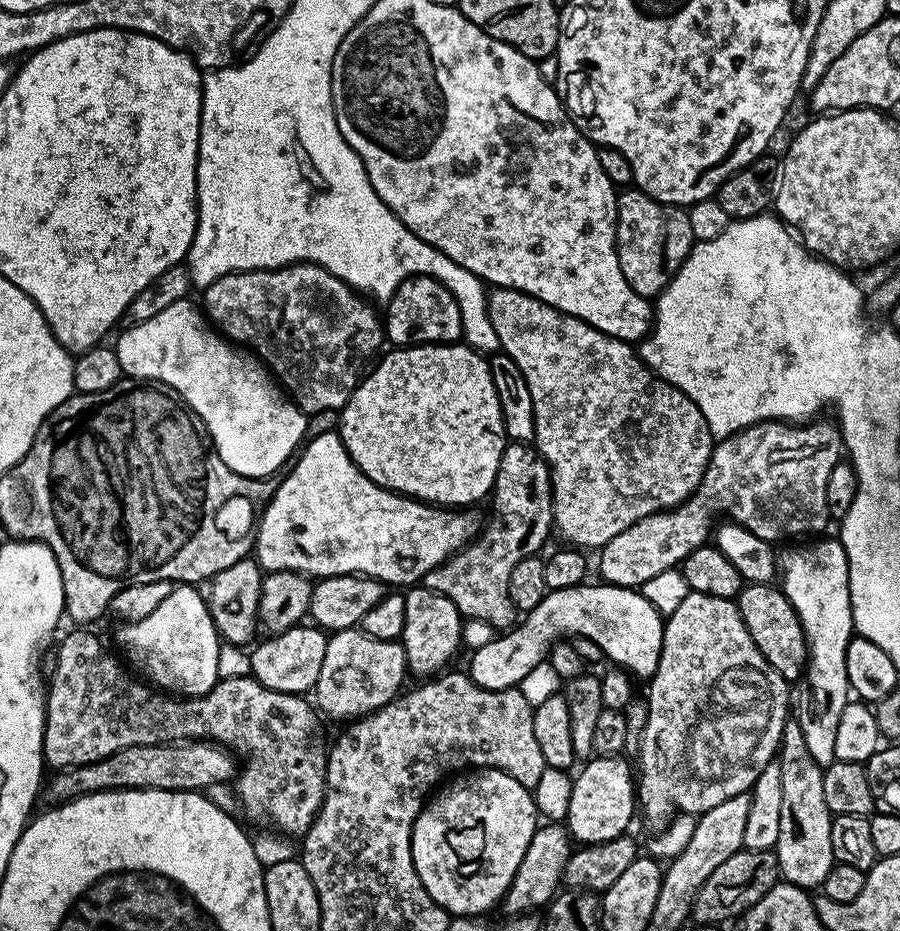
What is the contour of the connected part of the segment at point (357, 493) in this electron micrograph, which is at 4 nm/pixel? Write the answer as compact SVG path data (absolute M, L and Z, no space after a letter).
M333 430L326 434L318 434L318 438L308 440L303 445L302 451L295 457L291 465L292 473L283 481L277 483L276 492L272 499L264 505L258 516L258 523L254 529L254 559L265 573L269 572L303 572L309 578L323 578L326 576L369 576L381 580L384 585L404 584L403 586L416 586L423 581L424 576L438 567L442 561L450 559L455 552L468 545L480 534L482 516L471 507L453 510L434 504L425 504L423 500L414 500L410 496L401 496L389 488L383 488L362 474L362 470L350 458L344 444L340 441L339 431Z

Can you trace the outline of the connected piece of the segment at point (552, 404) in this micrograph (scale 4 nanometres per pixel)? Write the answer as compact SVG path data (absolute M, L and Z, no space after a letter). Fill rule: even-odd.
M493 287L487 293L488 317L490 326L494 326L494 334L498 334L500 343L499 351L508 356L522 370L522 378L526 378L526 390L530 390L530 399L534 401L534 430L536 438L534 447L541 458L548 464L552 471L552 523L555 531L560 532L561 541L575 546L580 550L599 550L604 547L610 538L622 534L634 522L646 518L655 512L667 512L670 508L676 508L684 500L689 500L692 493L702 482L702 474L706 474L706 466L710 462L710 454L714 447L714 437L706 418L702 418L702 410L698 410L696 403L682 390L678 390L673 384L667 384L662 377L644 365L639 351L629 341L619 340L586 322L582 322L573 316L566 316L563 312L554 310L554 306L546 306L538 298L534 298L525 292L519 292L517 288Z

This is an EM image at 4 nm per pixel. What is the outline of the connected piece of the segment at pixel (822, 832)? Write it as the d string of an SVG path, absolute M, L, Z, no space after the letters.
M794 718L788 719L784 724L778 749L778 763L782 770L782 814L778 817L778 842L774 849L776 866L779 875L787 883L805 890L819 889L823 885L826 874L830 874L834 863L830 846L830 830L834 817L826 806L826 798L822 791L824 768L810 756L801 727Z

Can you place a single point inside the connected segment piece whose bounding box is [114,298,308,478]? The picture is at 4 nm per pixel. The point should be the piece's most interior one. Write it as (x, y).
(254, 426)

